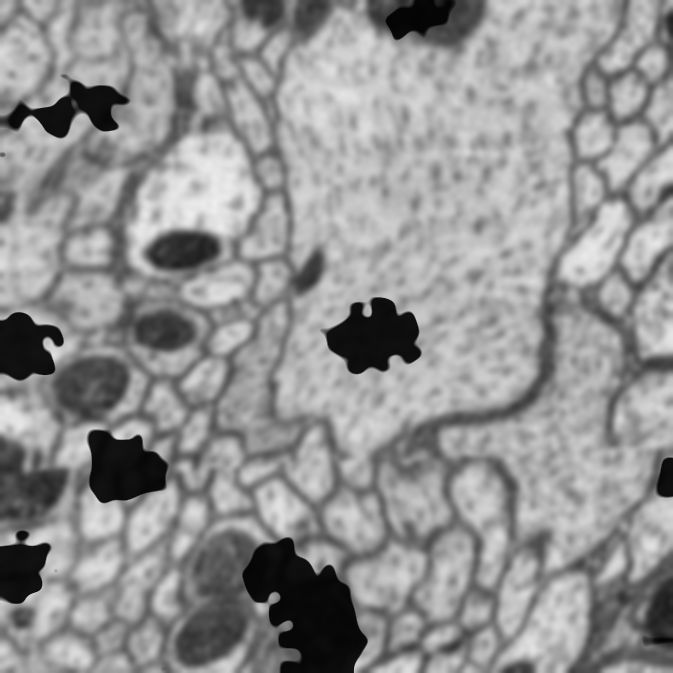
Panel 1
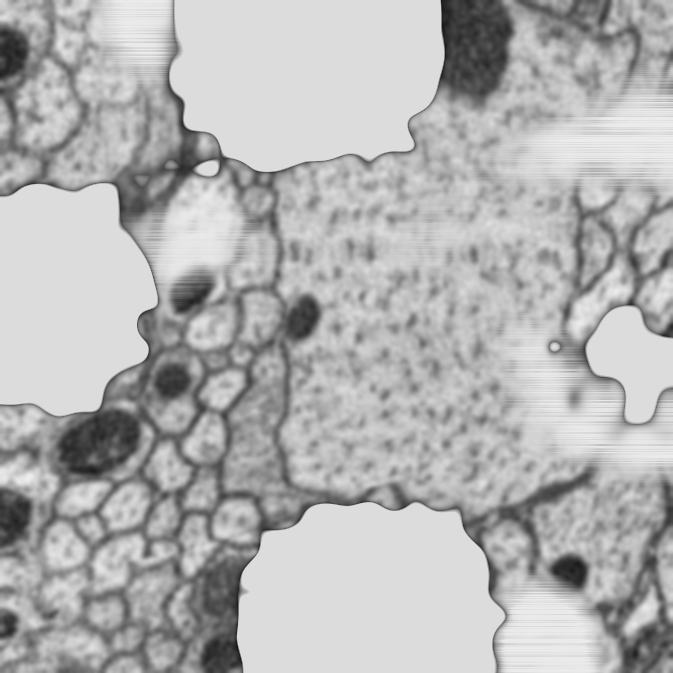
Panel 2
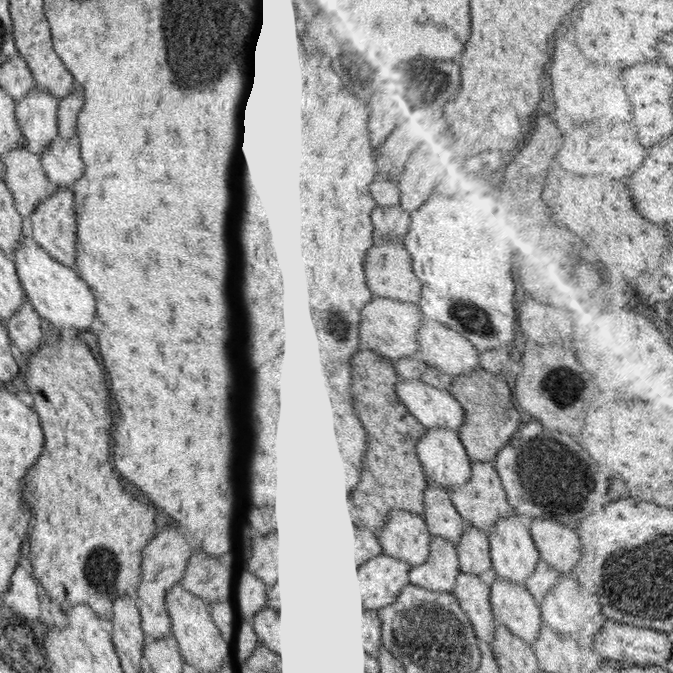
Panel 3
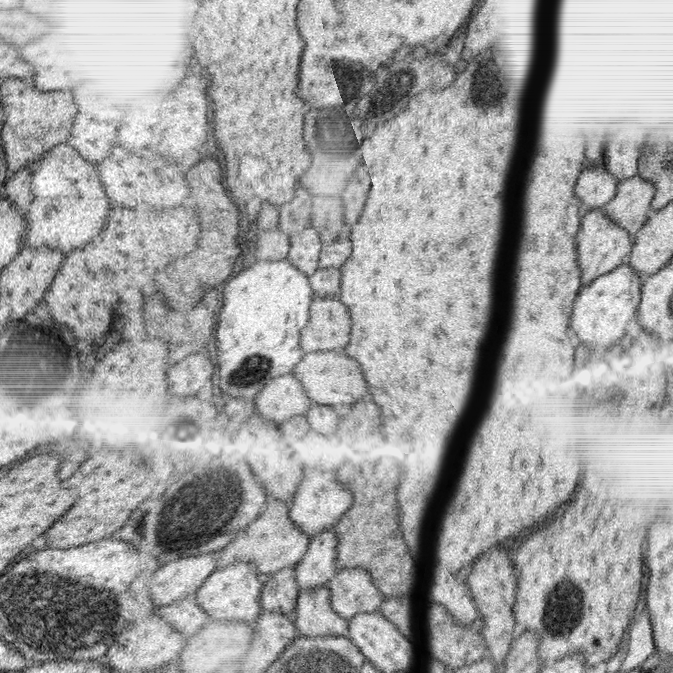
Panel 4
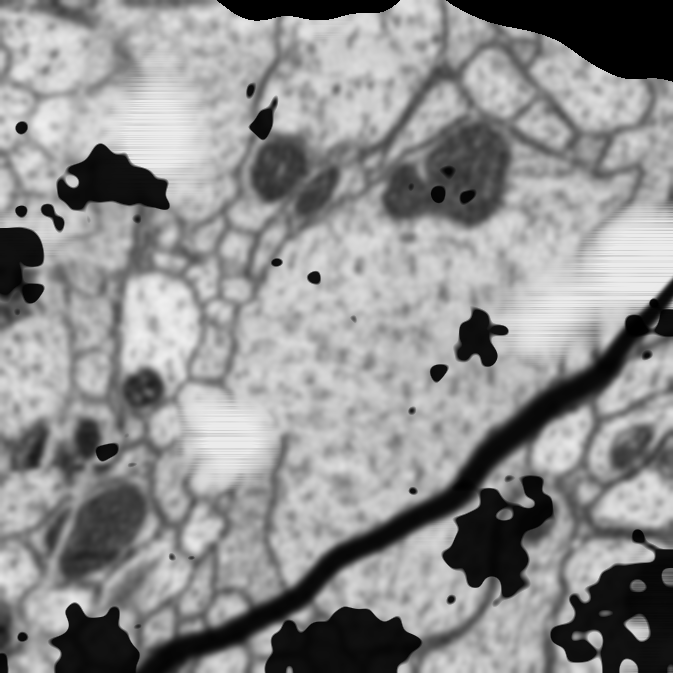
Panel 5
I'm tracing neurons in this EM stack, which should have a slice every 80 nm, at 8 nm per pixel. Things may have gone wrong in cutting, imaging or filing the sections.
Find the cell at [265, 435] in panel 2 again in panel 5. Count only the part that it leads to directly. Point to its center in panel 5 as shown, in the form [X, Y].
[246, 562]

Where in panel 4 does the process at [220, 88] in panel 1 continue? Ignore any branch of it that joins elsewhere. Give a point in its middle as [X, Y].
[274, 246]

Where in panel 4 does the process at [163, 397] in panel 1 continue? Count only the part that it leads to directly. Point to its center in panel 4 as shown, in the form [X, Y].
[273, 542]

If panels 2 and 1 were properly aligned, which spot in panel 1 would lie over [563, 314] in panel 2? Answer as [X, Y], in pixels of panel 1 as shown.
[543, 269]

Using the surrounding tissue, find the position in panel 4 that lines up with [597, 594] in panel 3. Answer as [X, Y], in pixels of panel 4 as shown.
[125, 623]

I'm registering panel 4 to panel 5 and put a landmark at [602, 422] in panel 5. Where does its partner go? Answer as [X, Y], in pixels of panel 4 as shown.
[638, 285]

